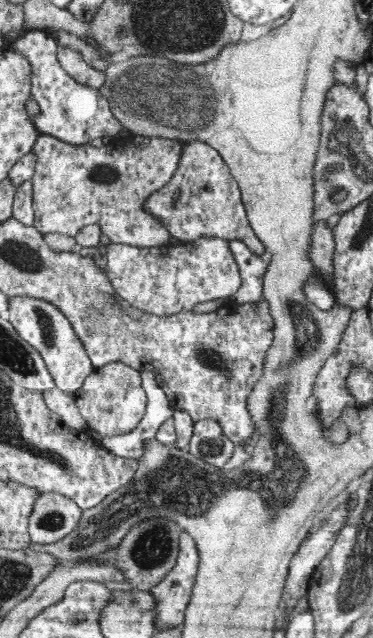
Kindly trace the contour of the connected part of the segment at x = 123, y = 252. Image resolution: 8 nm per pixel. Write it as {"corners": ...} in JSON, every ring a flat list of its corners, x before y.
{"corners":[[205,234,204,237,198,237,196,241,180,241,178,245,172,245,168,242,166,245,153,248,111,243,107,246,107,251,106,275,108,275,108,282,112,283,116,294,124,300,128,307,158,317,192,311,196,304,217,298,232,301,233,294,238,292,238,288,242,284,240,267,232,255,230,243,224,241,224,238,208,237,208,234]]}

